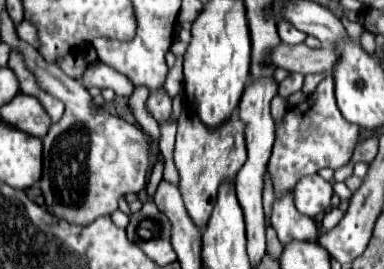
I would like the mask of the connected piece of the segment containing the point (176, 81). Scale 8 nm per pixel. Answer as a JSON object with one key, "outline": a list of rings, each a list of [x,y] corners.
{"outline":[[[176,54],[176,62],[174,62],[174,66],[170,68],[170,72],[168,72],[168,76],[166,76],[166,92],[174,98],[180,90],[182,90],[182,54]]]}

